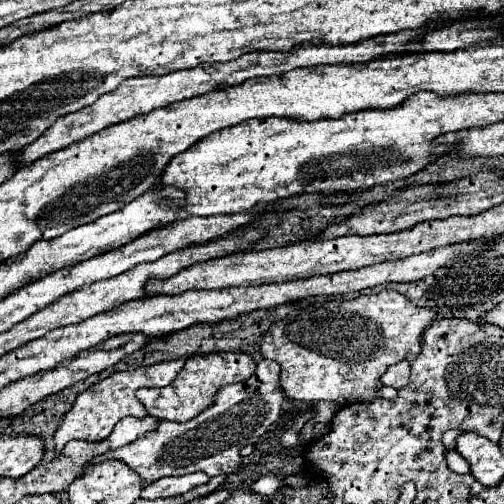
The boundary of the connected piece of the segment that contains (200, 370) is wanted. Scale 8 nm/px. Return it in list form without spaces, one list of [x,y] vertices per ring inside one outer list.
[[[209,353],[209,355],[193,355],[185,361],[183,369],[179,371],[177,379],[163,387],[163,389],[139,389],[137,397],[145,405],[147,413],[157,417],[157,419],[167,419],[167,421],[177,421],[185,423],[193,417],[197,417],[201,411],[205,411],[209,405],[213,405],[215,395],[221,385],[229,383],[239,383],[245,381],[253,375],[257,367],[257,361],[251,355],[245,353]]]

